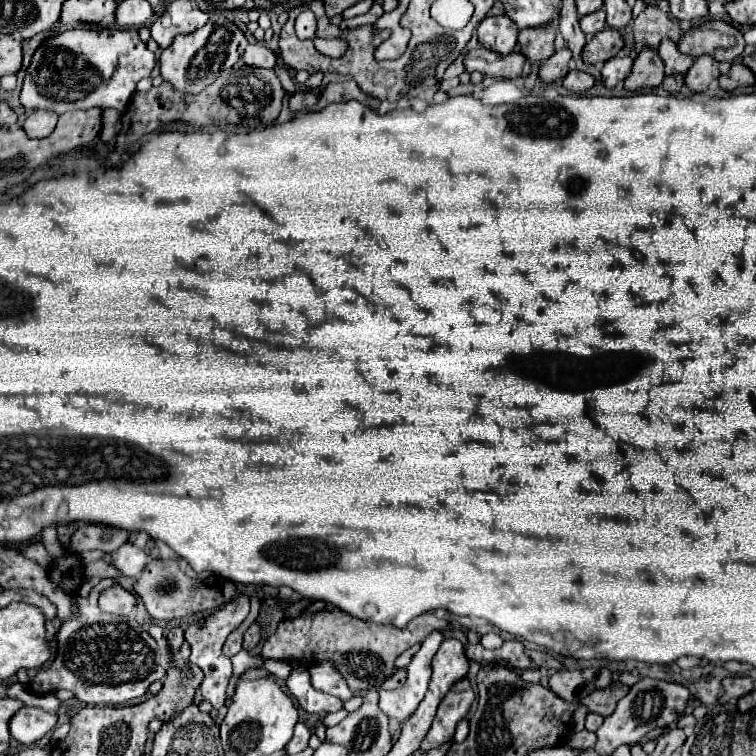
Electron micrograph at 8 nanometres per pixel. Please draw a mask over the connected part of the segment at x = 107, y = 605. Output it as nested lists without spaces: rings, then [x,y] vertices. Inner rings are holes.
[[[112,584],[110,588],[100,592],[98,604],[102,608],[102,612],[110,612],[110,614],[118,614],[118,616],[128,616],[130,610],[136,604],[136,598],[124,590],[120,584]]]

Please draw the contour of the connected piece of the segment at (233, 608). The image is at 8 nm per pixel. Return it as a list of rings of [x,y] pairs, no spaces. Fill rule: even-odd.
[[[240,594],[236,596],[232,602],[228,602],[224,608],[216,610],[214,614],[210,614],[202,624],[192,624],[188,626],[186,630],[186,640],[190,642],[192,646],[192,654],[190,654],[190,662],[196,664],[198,668],[202,668],[204,672],[204,680],[200,684],[200,692],[204,696],[204,700],[212,702],[214,708],[222,708],[224,706],[224,698],[226,698],[226,686],[228,686],[228,680],[232,676],[232,662],[230,658],[226,658],[222,654],[222,644],[226,640],[226,636],[238,628],[242,624],[242,620],[248,616],[248,606],[250,606],[250,600],[246,594]]]

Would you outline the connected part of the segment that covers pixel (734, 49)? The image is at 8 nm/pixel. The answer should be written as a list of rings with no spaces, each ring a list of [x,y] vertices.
[[[706,20],[690,28],[678,42],[678,50],[692,58],[702,54],[714,56],[718,62],[732,62],[744,50],[742,34],[728,22]]]

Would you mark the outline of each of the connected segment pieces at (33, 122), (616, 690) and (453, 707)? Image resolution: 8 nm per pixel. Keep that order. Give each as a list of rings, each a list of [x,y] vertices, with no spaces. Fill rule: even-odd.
[[[36,110],[32,112],[26,122],[24,122],[24,130],[28,136],[32,138],[46,138],[52,134],[52,130],[56,128],[58,122],[58,114],[50,112],[50,110]]]
[[[612,682],[608,688],[590,692],[590,696],[586,696],[580,704],[584,704],[590,712],[596,712],[600,716],[610,716],[618,700],[624,698],[626,694],[628,694],[628,686],[624,686],[622,682]]]
[[[468,678],[458,680],[458,684],[454,684],[454,688],[450,688],[450,692],[444,696],[442,704],[438,706],[438,714],[430,726],[430,732],[422,740],[420,748],[430,750],[430,748],[442,746],[444,742],[452,740],[456,724],[466,716],[472,700],[474,700],[474,692],[472,692]]]

